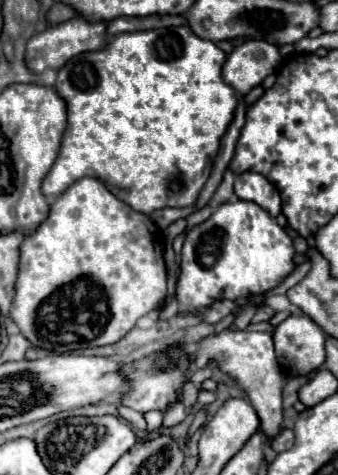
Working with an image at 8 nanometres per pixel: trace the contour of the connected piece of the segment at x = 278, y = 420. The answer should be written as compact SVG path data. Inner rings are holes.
M226 329L220 335L210 335L198 343L194 365L198 369L202 369L210 357L216 357L218 367L246 389L252 407L256 409L256 413L260 417L260 431L268 439L276 439L280 429L282 429L282 395L280 395L280 391L282 391L284 381L280 377L278 361L274 355L272 335L266 331L232 331L232 329Z

